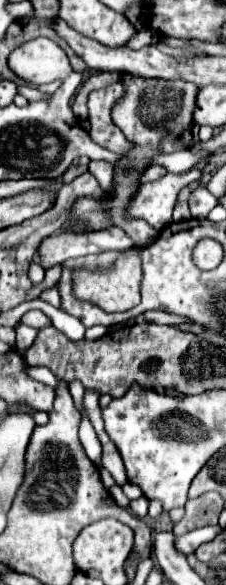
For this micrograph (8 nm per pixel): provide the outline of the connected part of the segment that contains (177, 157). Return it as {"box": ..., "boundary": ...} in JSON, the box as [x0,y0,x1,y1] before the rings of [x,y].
{"box":[153,150,207,172],"boundary":[[[183,150],[183,152],[173,152],[173,154],[159,154],[159,158],[153,160],[153,164],[159,164],[163,168],[167,168],[169,172],[185,172],[189,170],[193,164],[197,164],[203,156],[207,156],[207,152],[199,152],[193,154],[191,150]]]}

